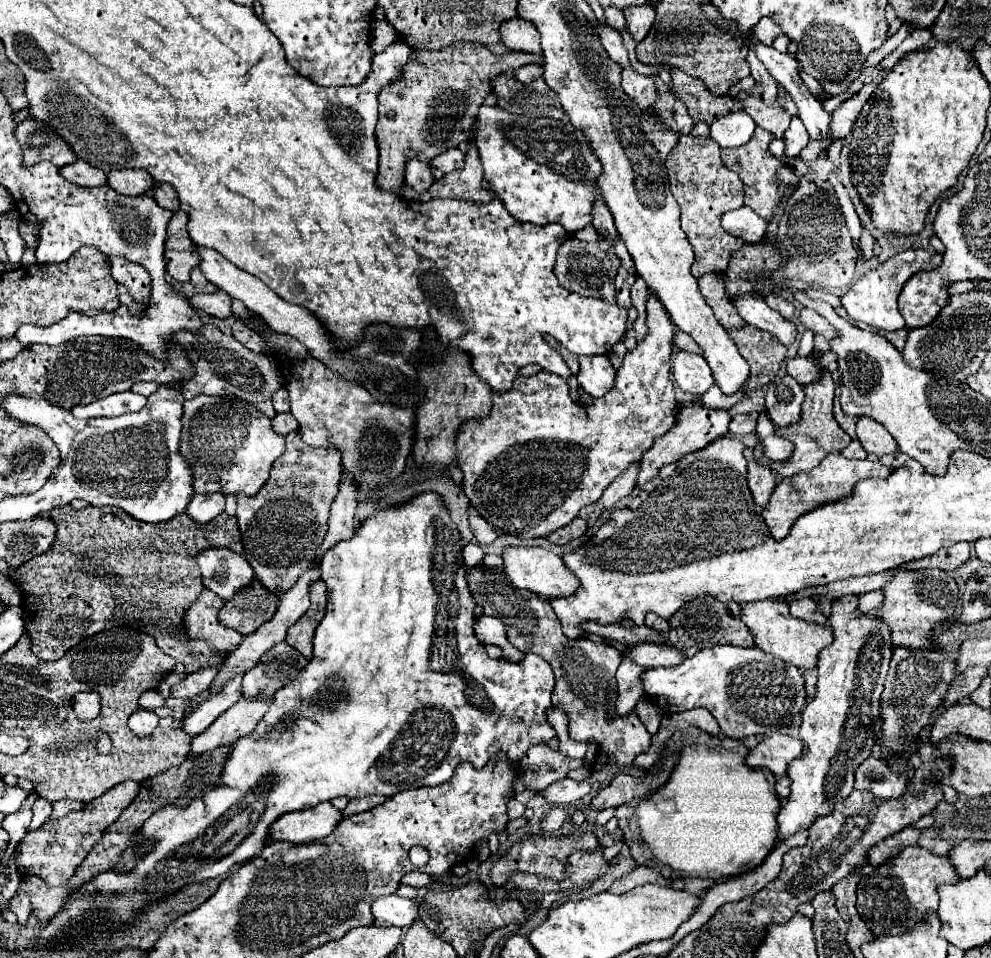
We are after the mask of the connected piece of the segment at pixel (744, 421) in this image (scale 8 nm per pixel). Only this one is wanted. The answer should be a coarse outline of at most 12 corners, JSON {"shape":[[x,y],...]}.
{"shape":[[759,413],[735,415],[729,423],[731,435],[755,431]]}

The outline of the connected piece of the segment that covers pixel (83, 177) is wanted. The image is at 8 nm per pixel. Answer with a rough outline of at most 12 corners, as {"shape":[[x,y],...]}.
{"shape":[[81,159],[61,167],[67,181],[83,187],[107,183],[107,175]]}

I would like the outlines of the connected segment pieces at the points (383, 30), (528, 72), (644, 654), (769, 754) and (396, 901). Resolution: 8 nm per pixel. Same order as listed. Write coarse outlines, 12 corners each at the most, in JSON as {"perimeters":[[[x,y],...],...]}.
{"perimeters":[[[377,7],[371,23],[371,45],[385,51],[397,33]],[[525,65],[515,71],[523,83],[543,77],[543,65]],[[639,643],[623,653],[641,667],[673,667],[685,655],[671,645]],[[771,735],[745,757],[749,767],[785,775],[803,743],[791,735]],[[379,897],[371,905],[375,923],[409,927],[419,919],[411,899]]]}

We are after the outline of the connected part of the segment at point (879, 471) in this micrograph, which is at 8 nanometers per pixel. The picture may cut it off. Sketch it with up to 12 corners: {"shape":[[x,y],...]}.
{"shape":[[829,453],[777,483],[763,519],[779,541],[803,513],[893,467]]}

